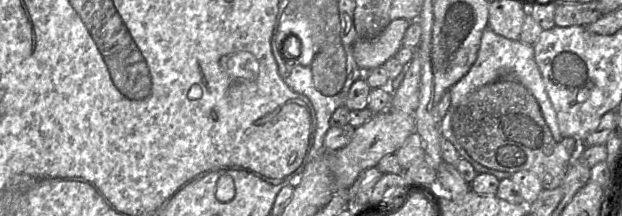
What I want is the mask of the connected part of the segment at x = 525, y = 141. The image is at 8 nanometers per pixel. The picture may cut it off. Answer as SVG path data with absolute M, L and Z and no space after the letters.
M495 81L478 88L454 110L451 126L469 156L487 168L509 173L531 171L539 178L543 189L549 190L557 188L568 171L569 162L563 162L556 155L558 143L543 118L536 98L518 82Z

